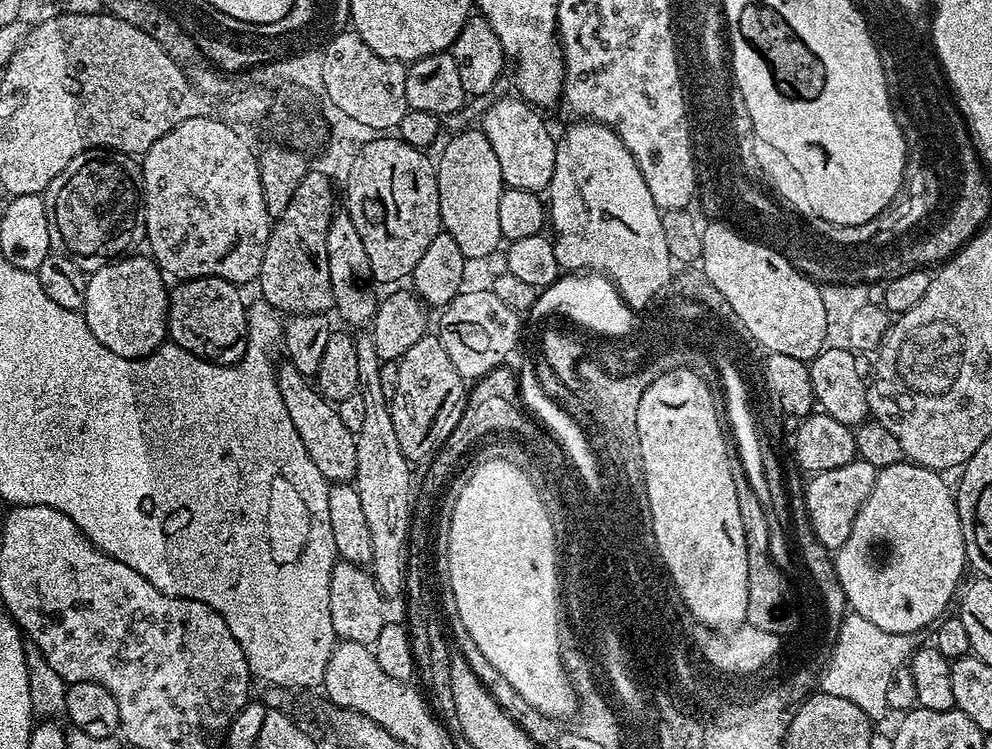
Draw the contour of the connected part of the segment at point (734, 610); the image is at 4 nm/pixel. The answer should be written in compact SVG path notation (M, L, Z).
M691 374L658 378L656 384L645 389L638 402L636 438L644 466L656 551L669 577L680 581L692 612L704 616L707 624L735 624L740 628L748 616L746 534L742 530L742 514L738 514L730 458L726 458L730 444L724 441L722 421L712 417L711 401L706 397L704 384Z

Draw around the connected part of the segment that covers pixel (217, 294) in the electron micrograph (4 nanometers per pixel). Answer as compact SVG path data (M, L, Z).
M198 278L194 280L181 281L176 288L169 291L168 300L168 333L169 339L179 345L188 353L209 360L212 363L234 366L244 356L247 344L247 305L240 294L241 289L228 279Z

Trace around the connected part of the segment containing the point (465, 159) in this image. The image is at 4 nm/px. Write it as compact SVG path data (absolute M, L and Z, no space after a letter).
M482 130L472 131L455 133L436 164L436 181L440 195L440 222L443 231L448 232L450 238L454 238L454 242L458 242L458 250L462 250L465 260L486 258L486 254L497 251L501 247L498 201L502 199L506 187L502 178L502 166L498 166L498 157L494 154L494 146L490 146L490 138L486 138Z

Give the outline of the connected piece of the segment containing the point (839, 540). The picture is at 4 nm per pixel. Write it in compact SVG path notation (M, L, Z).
M862 459L850 461L846 466L838 466L838 470L817 472L803 489L804 505L808 508L808 517L812 523L814 534L822 546L829 550L841 548L850 538L850 530L854 530L854 518L858 518L858 510L870 498L870 490L874 490L874 482L878 469Z

